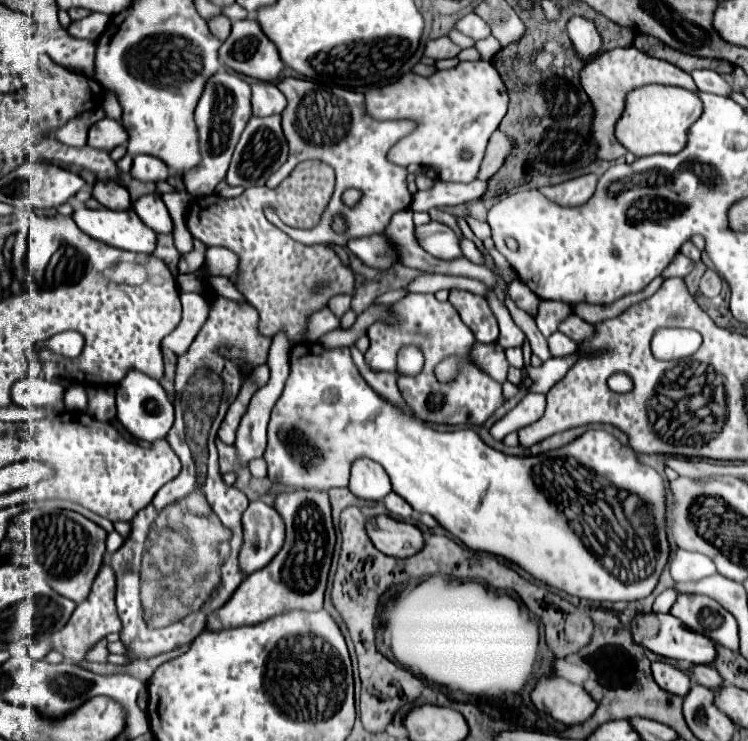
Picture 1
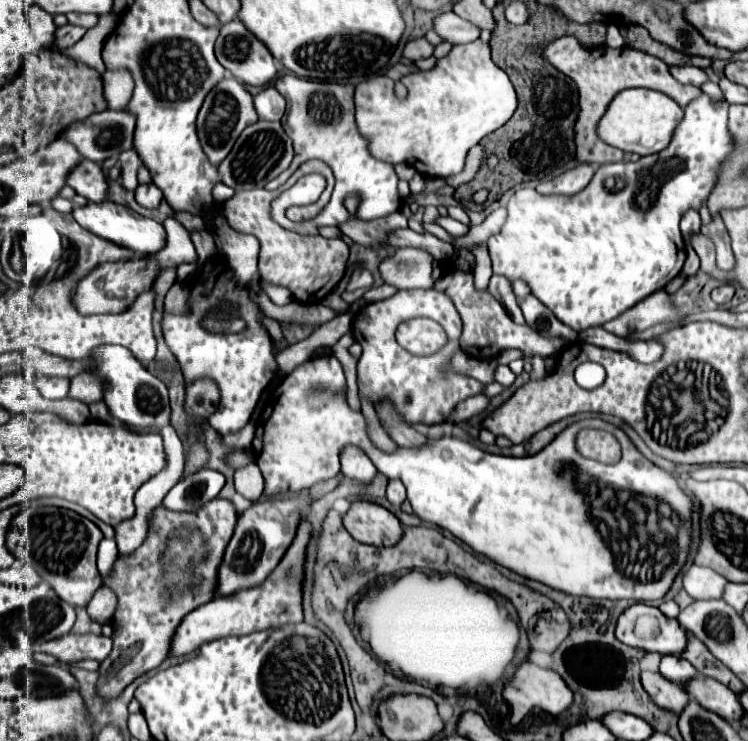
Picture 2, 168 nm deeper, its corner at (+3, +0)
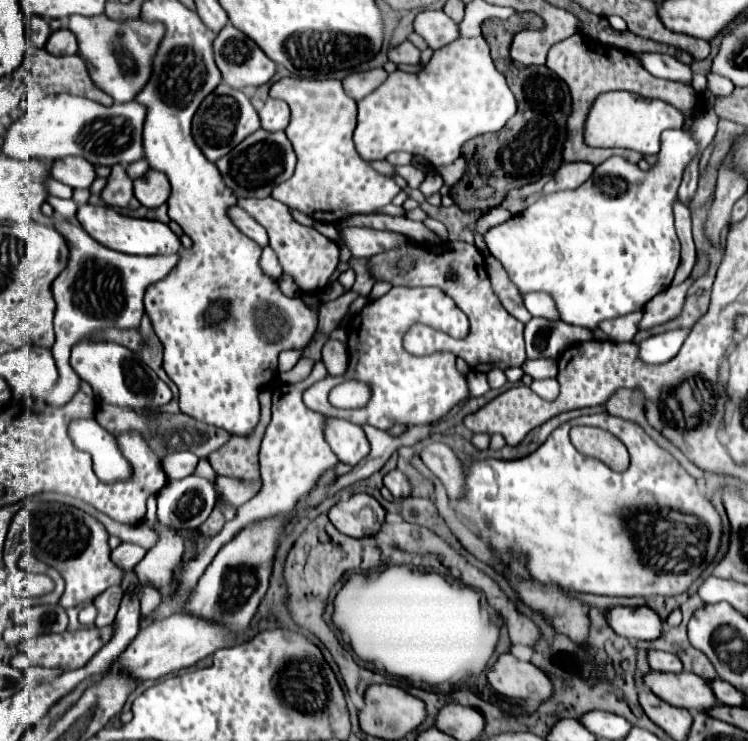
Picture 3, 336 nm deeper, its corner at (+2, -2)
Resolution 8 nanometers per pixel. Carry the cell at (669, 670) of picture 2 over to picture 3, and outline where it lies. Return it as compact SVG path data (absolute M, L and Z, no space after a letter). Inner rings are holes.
M649 650L647 652L647 660L651 670L659 670L659 672L681 672L683 664L677 656L669 654L669 652L661 652L661 650Z

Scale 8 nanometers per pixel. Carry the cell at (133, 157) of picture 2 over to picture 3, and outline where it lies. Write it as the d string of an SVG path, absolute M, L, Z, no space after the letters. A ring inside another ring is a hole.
M121 164L111 168L111 176L107 178L105 188L101 190L101 200L107 206L115 206L115 208L135 210L135 208L141 206L139 200L133 194L133 182L125 174L125 168Z

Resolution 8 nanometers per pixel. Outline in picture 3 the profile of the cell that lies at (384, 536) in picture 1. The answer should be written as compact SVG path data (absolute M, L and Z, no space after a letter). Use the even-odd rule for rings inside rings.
M353 494L345 502L337 502L329 510L331 524L353 538L365 538L377 534L385 522L385 510L369 494Z

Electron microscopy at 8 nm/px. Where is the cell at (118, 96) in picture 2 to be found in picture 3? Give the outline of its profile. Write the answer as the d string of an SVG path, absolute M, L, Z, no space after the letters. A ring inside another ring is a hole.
M69 16L67 28L75 34L79 40L79 56L89 64L89 76L93 76L93 84L97 88L103 88L105 94L109 94L115 102L131 102L137 92L149 82L149 60L153 60L153 52L157 52L157 44L161 42L161 36L165 36L163 24L145 24L141 16L133 20L109 20L109 16Z

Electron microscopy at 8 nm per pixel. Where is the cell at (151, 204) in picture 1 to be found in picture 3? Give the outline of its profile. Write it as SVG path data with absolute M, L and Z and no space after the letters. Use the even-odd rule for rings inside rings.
M149 170L145 176L133 182L135 198L145 208L157 208L169 200L169 180L165 180L163 172Z

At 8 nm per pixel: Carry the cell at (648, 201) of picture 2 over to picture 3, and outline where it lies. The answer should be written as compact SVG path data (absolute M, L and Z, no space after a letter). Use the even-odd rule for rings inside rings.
M665 130L661 134L661 152L659 152L659 162L657 166L653 166L649 172L643 172L637 164L631 164L627 162L625 158L621 156L613 156L609 160L605 160L603 164L599 164L593 172L593 176L581 184L579 188L575 190L561 190L561 192L553 192L549 194L541 193L541 198L531 204L527 210L523 210L521 214L509 218L507 222L491 228L483 238L485 238L485 244L489 248L489 252L505 266L505 270L509 272L509 278L513 280L513 284L519 288L521 294L529 294L529 292L547 292L553 296L559 312L561 312L561 320L567 322L567 324L575 324L575 326L585 326L585 328L591 328L595 330L597 324L601 320L609 320L609 318L617 318L617 316L623 316L623 314L629 314L629 312L637 312L637 310L643 310L643 306L659 292L667 290L673 276L675 276L675 270L679 266L679 240L677 240L677 234L675 234L675 226L673 226L673 202L677 200L677 190L679 190L679 184L681 184L681 176L683 176L683 168L689 164L689 160L697 154L697 142L691 138L691 134L683 132L683 130Z

